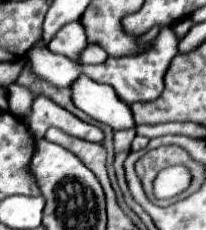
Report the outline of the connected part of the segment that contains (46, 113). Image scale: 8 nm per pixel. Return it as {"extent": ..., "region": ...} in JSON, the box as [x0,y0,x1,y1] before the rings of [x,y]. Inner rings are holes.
{"extent":[25,96,104,142],"region":[[[37,96],[33,100],[33,106],[25,116],[25,126],[29,126],[29,132],[37,140],[41,140],[51,126],[90,142],[102,142],[104,139],[103,132],[97,126],[81,121],[47,96]]]}

